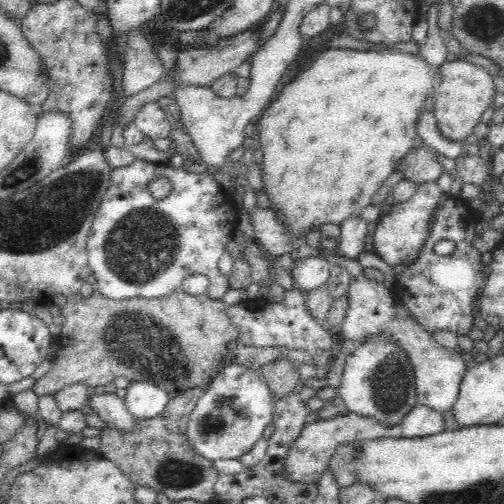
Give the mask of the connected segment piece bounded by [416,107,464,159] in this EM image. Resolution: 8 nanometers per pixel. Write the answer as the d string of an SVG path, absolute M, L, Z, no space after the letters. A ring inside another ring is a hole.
M426 107L420 110L416 120L417 135L422 138L423 146L432 147L446 158L456 159L464 153L463 141L452 141L444 137L436 124L436 117Z

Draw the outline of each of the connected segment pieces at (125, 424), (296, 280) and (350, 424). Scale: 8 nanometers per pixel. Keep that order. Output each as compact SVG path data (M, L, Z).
M93 389L89 397L88 405L94 410L107 426L121 430L121 432L133 432L137 420L126 409L125 401L116 394L102 392L101 389Z
M304 257L295 261L291 269L293 286L303 292L317 289L328 280L330 271L330 262L324 257Z
M346 412L332 418L317 418L315 422L308 423L300 432L300 436L292 442L288 456L286 456L284 469L286 477L296 483L318 483L322 476L329 470L330 458L338 450L340 444L353 444L353 442L366 442L376 438L400 438L402 432L400 425L384 425L372 417Z

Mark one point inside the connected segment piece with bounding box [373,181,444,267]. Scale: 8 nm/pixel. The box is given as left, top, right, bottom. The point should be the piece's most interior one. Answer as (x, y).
(402, 229)

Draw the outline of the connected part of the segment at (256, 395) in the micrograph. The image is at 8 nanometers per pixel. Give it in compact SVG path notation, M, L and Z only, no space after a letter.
M228 359L212 381L204 387L204 396L198 398L187 424L187 439L192 448L204 458L214 462L239 459L250 452L262 438L264 428L273 422L272 390L257 370L245 368Z

